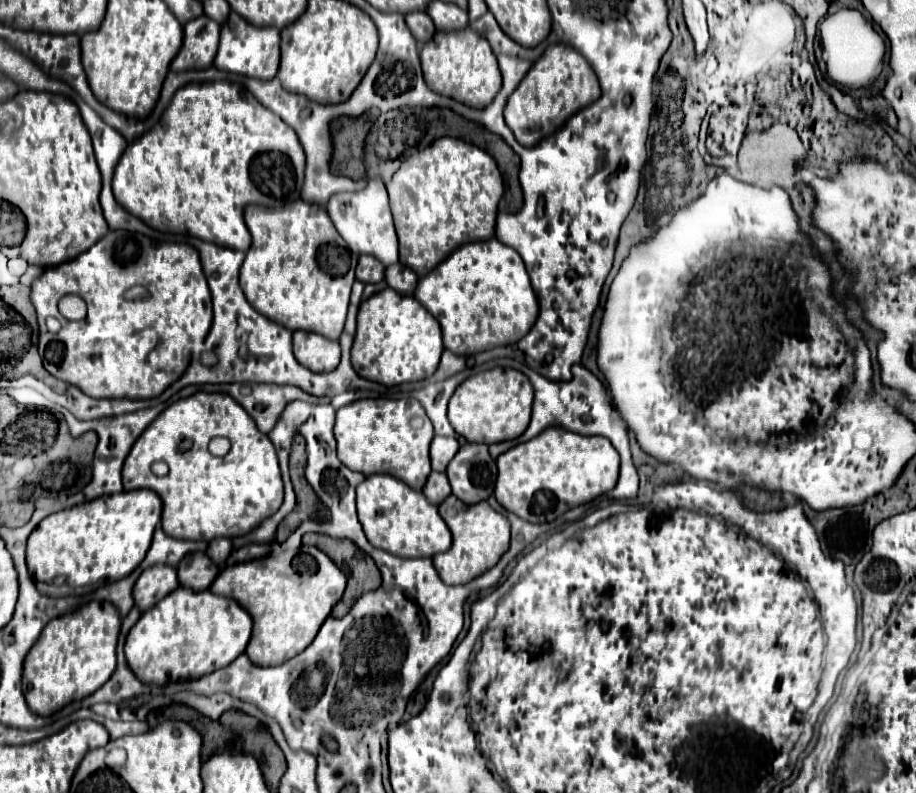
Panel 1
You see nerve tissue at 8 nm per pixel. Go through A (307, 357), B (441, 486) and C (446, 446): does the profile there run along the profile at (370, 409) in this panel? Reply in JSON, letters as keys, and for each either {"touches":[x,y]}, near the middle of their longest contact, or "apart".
{"A":"apart","B":{"touches":[426,481]},"C":{"touches":[429,453]}}

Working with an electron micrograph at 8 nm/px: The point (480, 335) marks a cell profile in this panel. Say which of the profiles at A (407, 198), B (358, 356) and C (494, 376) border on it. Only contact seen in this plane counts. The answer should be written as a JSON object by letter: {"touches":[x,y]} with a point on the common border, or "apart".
{"A":{"touches":[453,252]},"B":{"touches":[432,316]},"C":"apart"}

